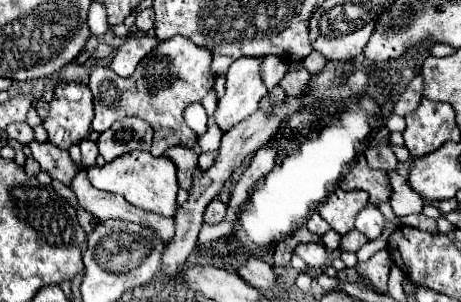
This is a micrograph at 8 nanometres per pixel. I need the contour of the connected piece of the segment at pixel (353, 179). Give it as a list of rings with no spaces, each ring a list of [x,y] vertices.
[[[360,154],[354,162],[354,166],[350,168],[350,172],[338,182],[338,186],[342,190],[366,190],[370,194],[370,204],[378,204],[378,202],[386,202],[390,198],[390,190],[388,190],[388,176],[382,170],[372,170],[366,164],[364,154]]]

